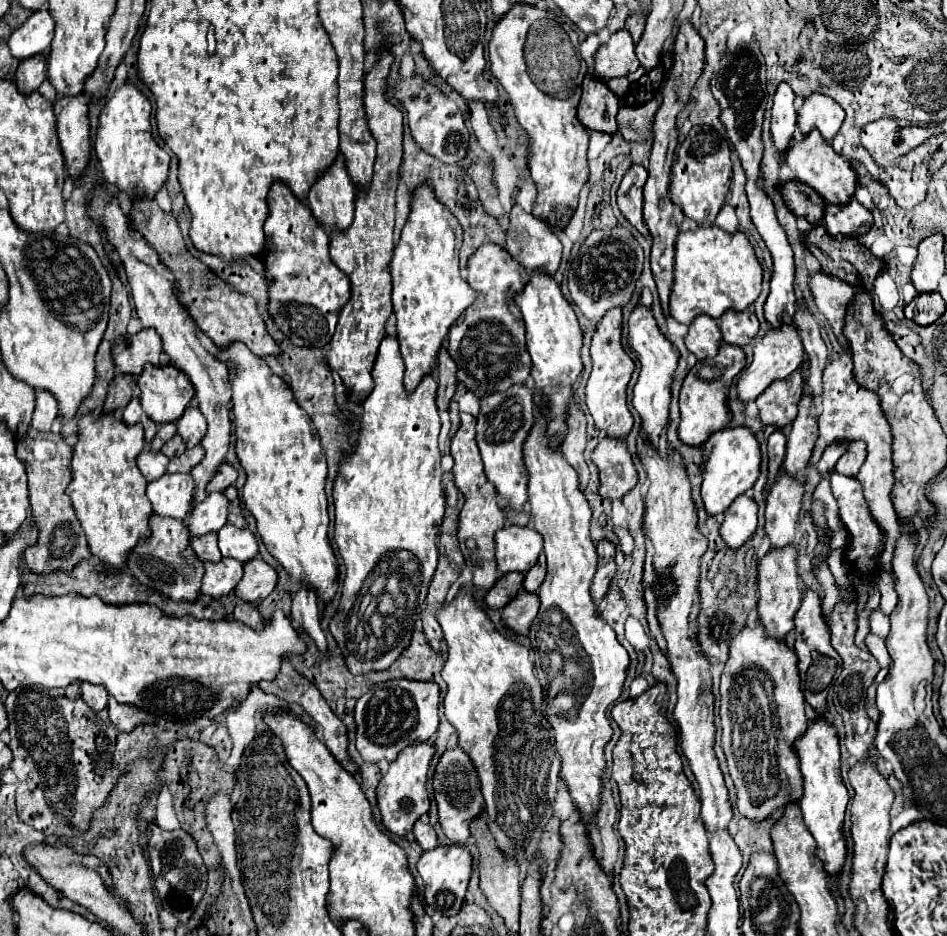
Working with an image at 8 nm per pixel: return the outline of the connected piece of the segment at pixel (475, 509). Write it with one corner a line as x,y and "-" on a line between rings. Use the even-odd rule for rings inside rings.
459,413
459,419
461,419
461,427
451,439
451,457
455,459
451,473
453,473
457,489
465,497
465,505
459,515
457,539
465,557
465,565
473,573
473,585
487,591
499,579
497,567
495,567
495,539
493,537
495,537
495,531
505,525
505,515
501,507
497,505
497,491
485,479
483,467
481,467
479,449
475,443
475,417
467,413

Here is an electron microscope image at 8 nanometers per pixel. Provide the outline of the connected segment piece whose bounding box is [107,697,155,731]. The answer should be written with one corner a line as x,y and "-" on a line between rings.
109,697
109,721
119,729
119,731
131,731
135,725
141,723
155,723
155,717
147,711
141,711
139,707
133,705
121,705
115,701
115,697

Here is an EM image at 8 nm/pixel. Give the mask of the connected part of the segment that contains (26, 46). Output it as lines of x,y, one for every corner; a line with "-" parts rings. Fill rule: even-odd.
47,9
35,11
19,29
9,37
9,49
17,59
25,59
37,53
43,53
55,33
55,21

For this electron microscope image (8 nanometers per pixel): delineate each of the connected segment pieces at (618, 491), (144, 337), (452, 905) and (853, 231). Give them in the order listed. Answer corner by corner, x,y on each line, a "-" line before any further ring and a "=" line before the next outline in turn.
601,439
591,459
599,469
599,495
603,499
623,499
637,485
639,477
625,441
=
141,329
137,335
129,339
119,339
113,345
113,359
121,373
139,375
145,363
159,363
159,355
163,351
161,337
153,329
=
419,819
413,827
415,839
421,845
421,849
425,851
417,863
417,871
423,879
423,899
425,905
431,911
439,911
443,915
457,915
461,909
461,903
465,899
465,891
467,891
467,883
471,877
471,855
465,847
459,845
439,845
437,847
437,835
435,829
427,823
427,819
=
855,197
843,205
825,205
823,225
831,235
853,235
859,237
867,233
873,225
873,215

